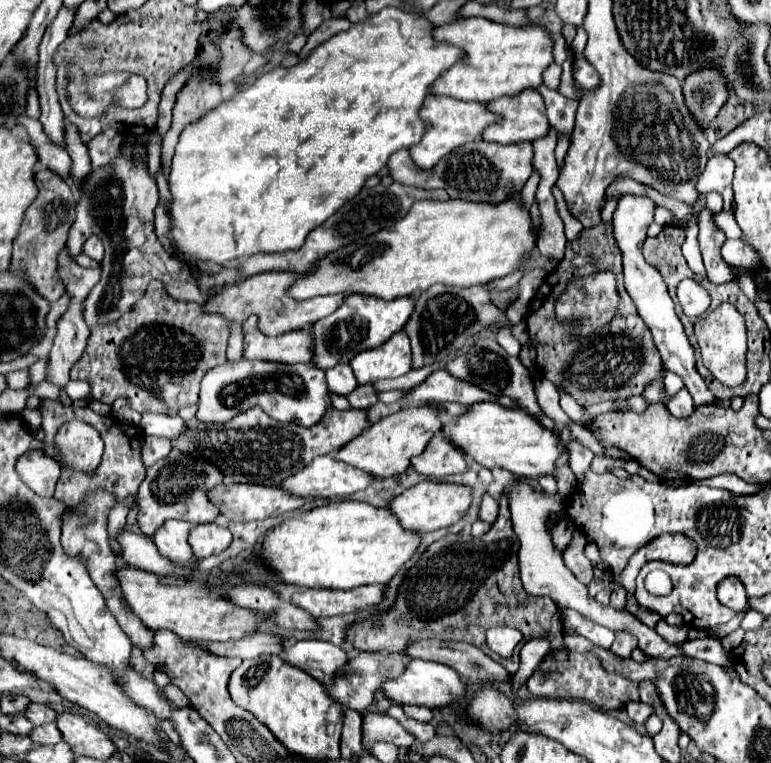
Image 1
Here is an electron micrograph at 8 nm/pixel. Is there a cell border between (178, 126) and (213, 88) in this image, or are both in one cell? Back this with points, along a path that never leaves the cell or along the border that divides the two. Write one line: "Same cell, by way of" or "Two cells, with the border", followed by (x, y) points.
Same cell, by way of (193, 115)

